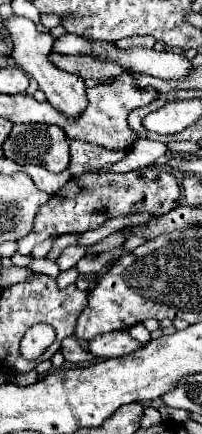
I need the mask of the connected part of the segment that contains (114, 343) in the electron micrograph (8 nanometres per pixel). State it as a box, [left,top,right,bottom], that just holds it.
[88,330,144,358]

